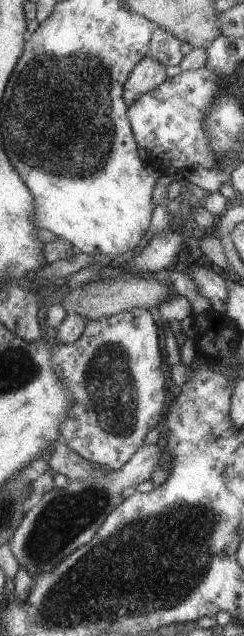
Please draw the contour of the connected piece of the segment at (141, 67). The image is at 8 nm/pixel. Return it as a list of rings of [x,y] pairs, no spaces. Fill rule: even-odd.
[[[144,56],[128,74],[123,86],[123,98],[130,107],[140,96],[159,87],[166,80],[166,67],[154,60],[152,56]]]

